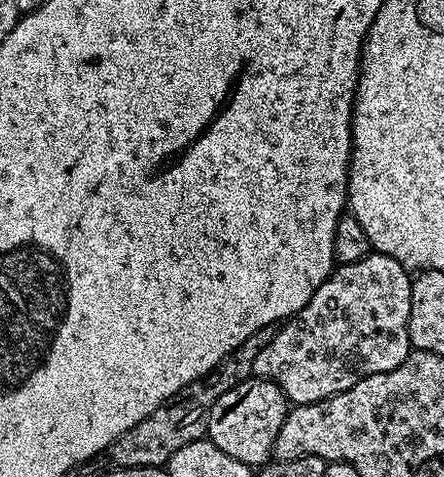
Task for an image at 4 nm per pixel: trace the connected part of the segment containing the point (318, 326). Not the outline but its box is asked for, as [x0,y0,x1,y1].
[253,254,412,406]

